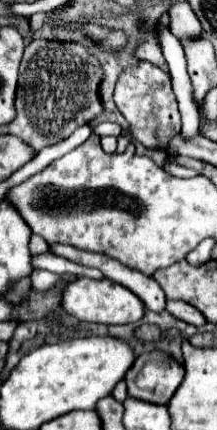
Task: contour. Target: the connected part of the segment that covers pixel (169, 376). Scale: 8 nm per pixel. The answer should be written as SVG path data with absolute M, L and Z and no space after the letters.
M151 351L137 357L125 375L129 397L167 405L185 377L185 369L165 351Z

